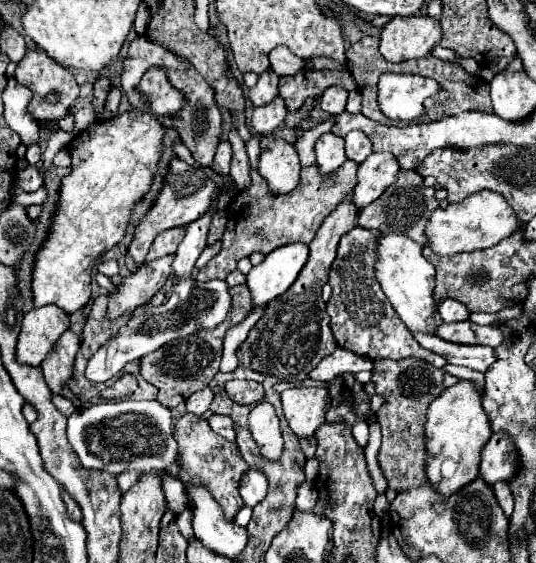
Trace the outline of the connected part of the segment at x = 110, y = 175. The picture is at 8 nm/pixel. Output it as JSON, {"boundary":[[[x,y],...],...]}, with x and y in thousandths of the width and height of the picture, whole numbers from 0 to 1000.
{"boundary":[[[282,119],[267,133],[263,162],[282,183],[274,201],[252,194],[248,201],[215,204],[200,215],[177,215],[129,254],[132,307],[114,321],[110,371],[65,464],[65,545],[99,538],[132,560],[162,542],[174,478],[188,467],[192,449],[229,425],[244,368],[278,339],[282,311],[300,279],[308,233],[297,208],[330,201],[345,172],[338,162],[323,158],[300,119]]]}

